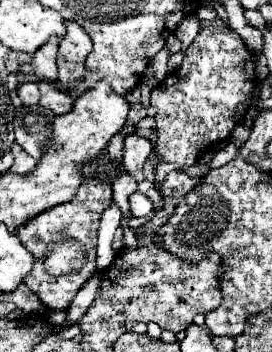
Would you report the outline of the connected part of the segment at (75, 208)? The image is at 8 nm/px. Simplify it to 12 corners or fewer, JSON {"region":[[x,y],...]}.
{"region":[[107,182],[17,228],[25,276],[49,310],[67,310],[95,276]]}

